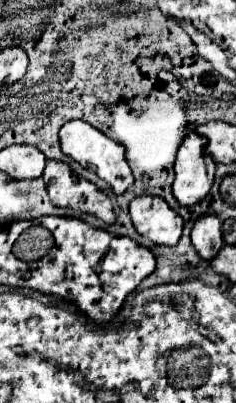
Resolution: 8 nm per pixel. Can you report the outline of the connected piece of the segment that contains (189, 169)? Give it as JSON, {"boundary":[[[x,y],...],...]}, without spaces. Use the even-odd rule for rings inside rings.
{"boundary":[[[191,131],[177,151],[173,195],[177,197],[181,207],[199,203],[213,185],[215,161],[211,159],[211,155],[205,155],[205,147],[207,139]]]}

